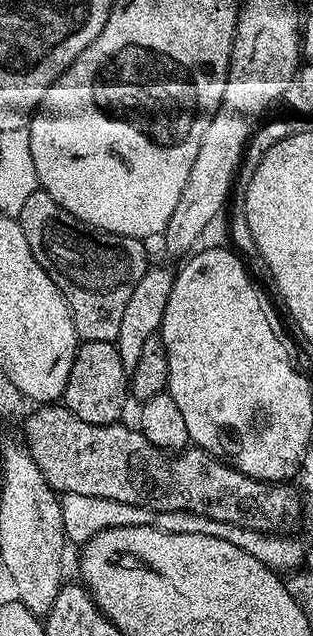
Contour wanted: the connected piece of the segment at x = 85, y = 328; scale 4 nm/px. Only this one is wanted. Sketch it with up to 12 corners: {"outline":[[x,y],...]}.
{"outline":[[40,187],[16,219],[78,338],[116,342],[151,265]]}

